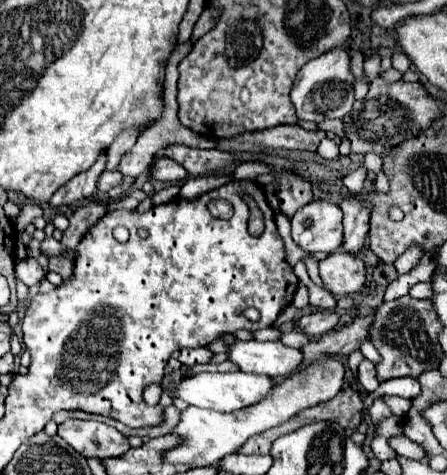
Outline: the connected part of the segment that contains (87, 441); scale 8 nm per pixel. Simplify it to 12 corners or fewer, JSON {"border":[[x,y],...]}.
{"border":[[66,420],[58,436],[84,458],[116,458],[122,432],[96,420]]}

